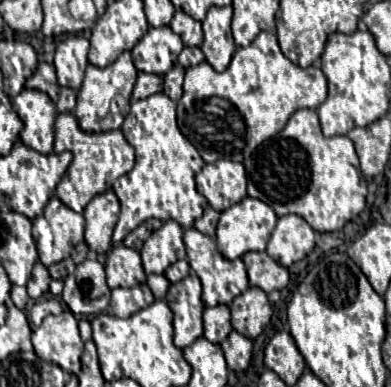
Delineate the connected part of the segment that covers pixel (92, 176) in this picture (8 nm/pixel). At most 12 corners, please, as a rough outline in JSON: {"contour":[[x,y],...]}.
{"contour":[[58,114],[54,152],[72,164],[56,196],[74,212],[134,168],[120,130],[82,132]]}

